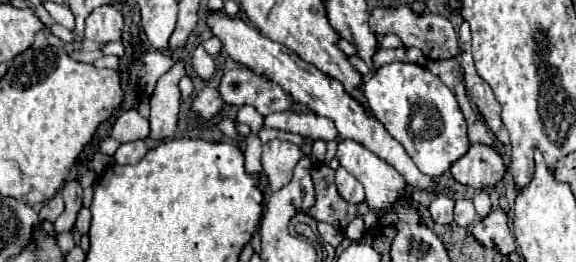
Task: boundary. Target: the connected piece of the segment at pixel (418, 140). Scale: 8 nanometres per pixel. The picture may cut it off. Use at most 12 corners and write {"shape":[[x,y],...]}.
{"shape":[[399,61],[359,85],[421,173],[467,153],[467,123],[427,67]]}

